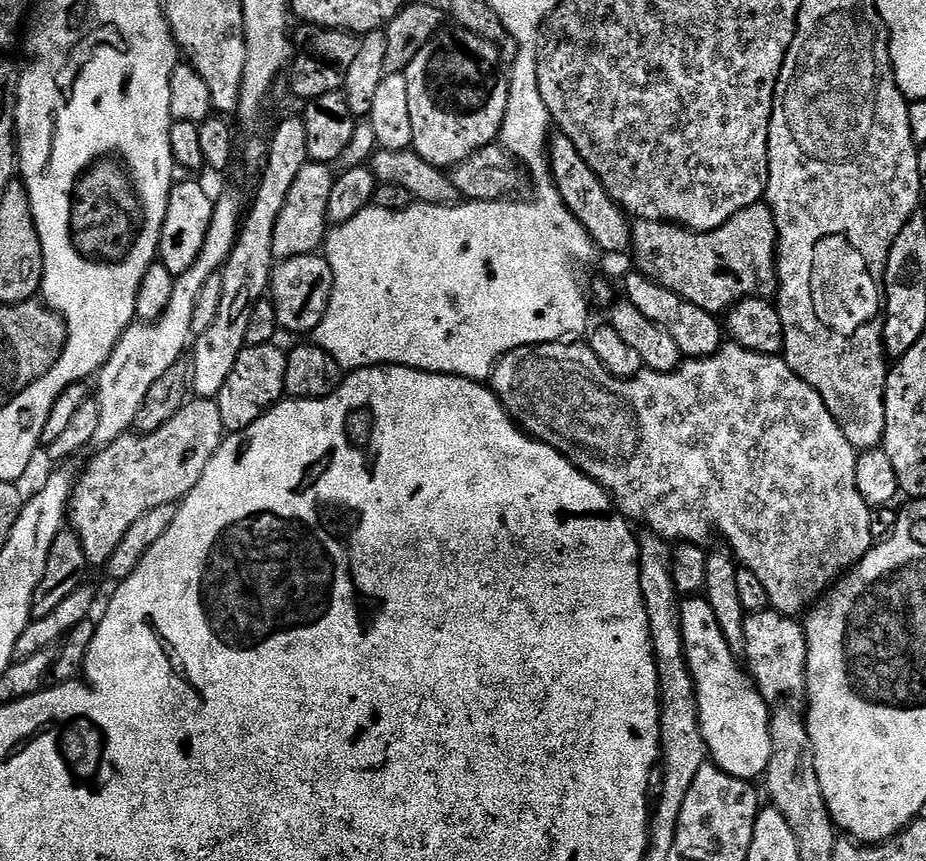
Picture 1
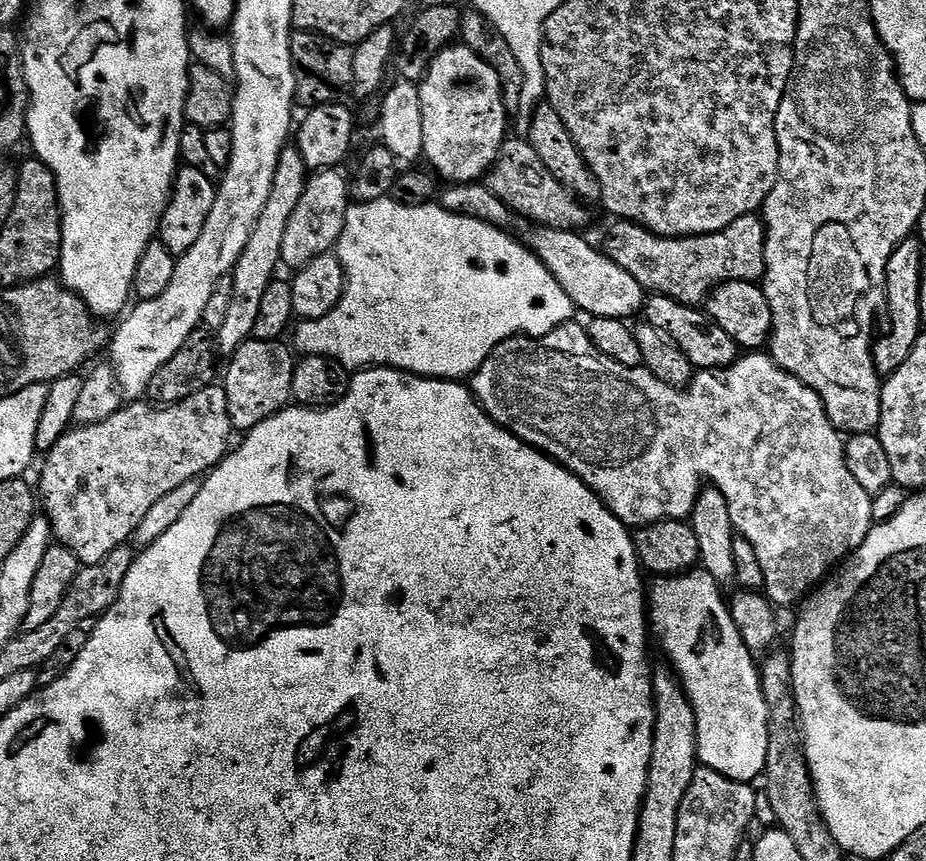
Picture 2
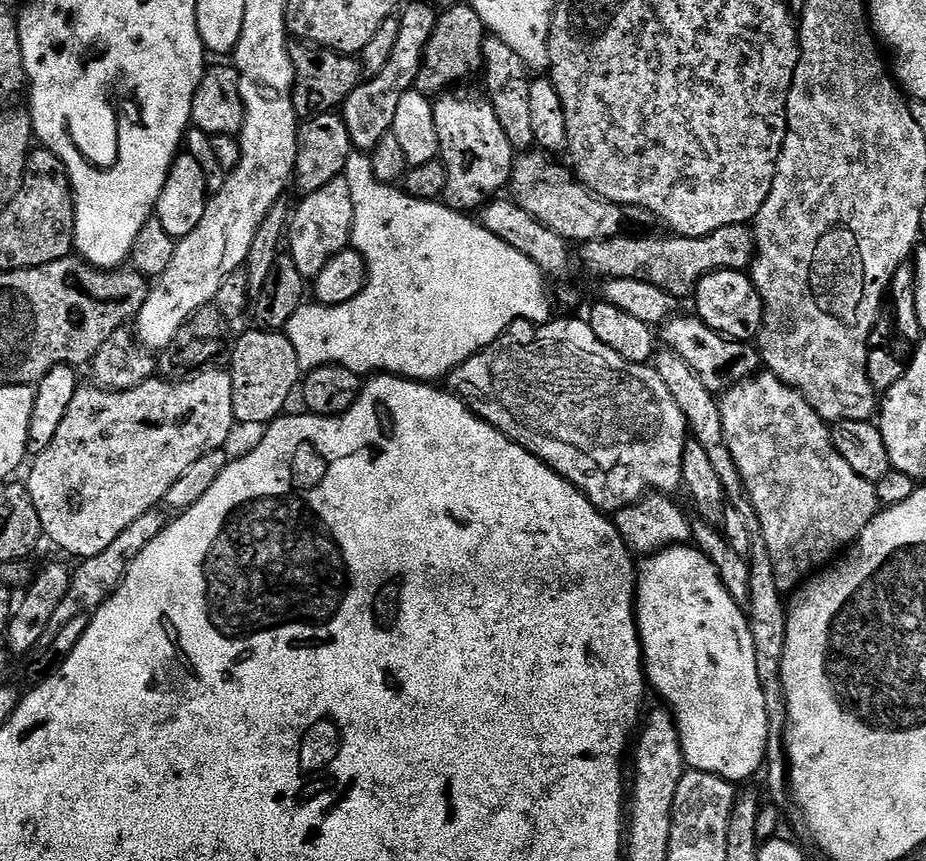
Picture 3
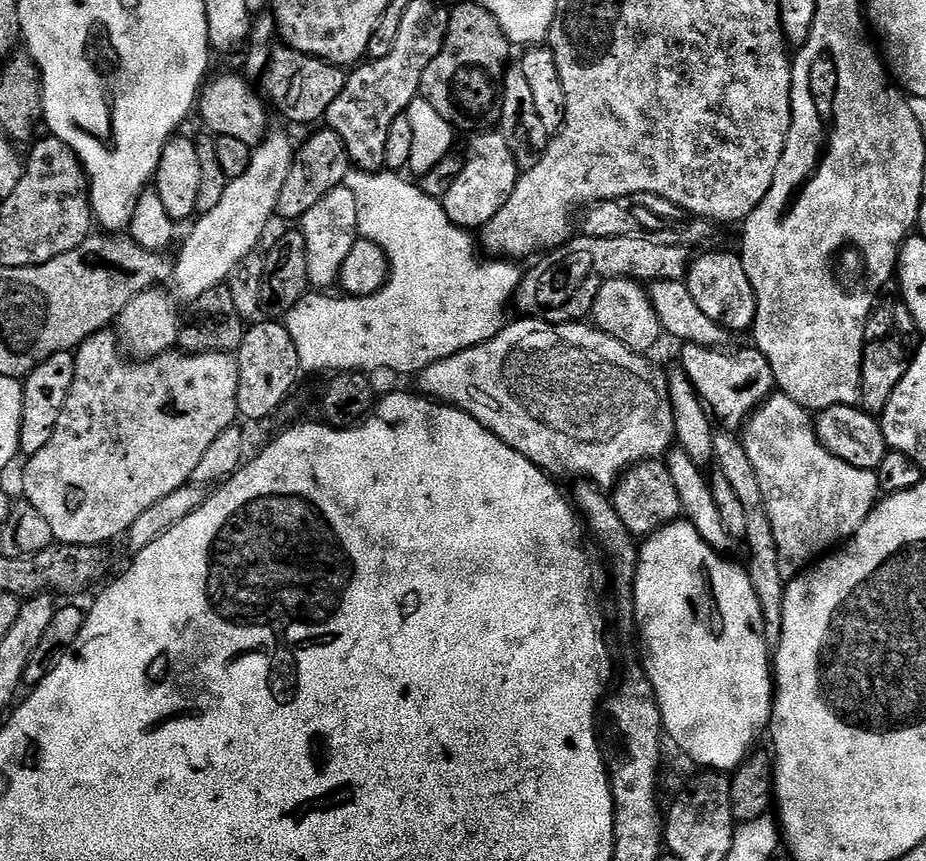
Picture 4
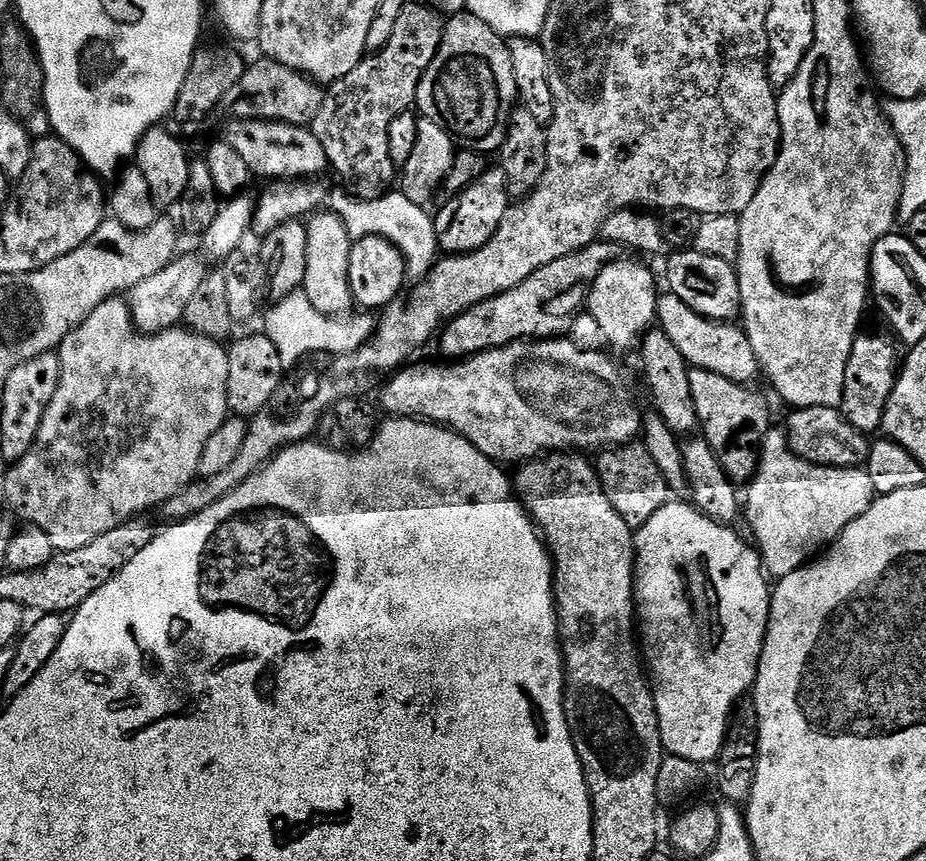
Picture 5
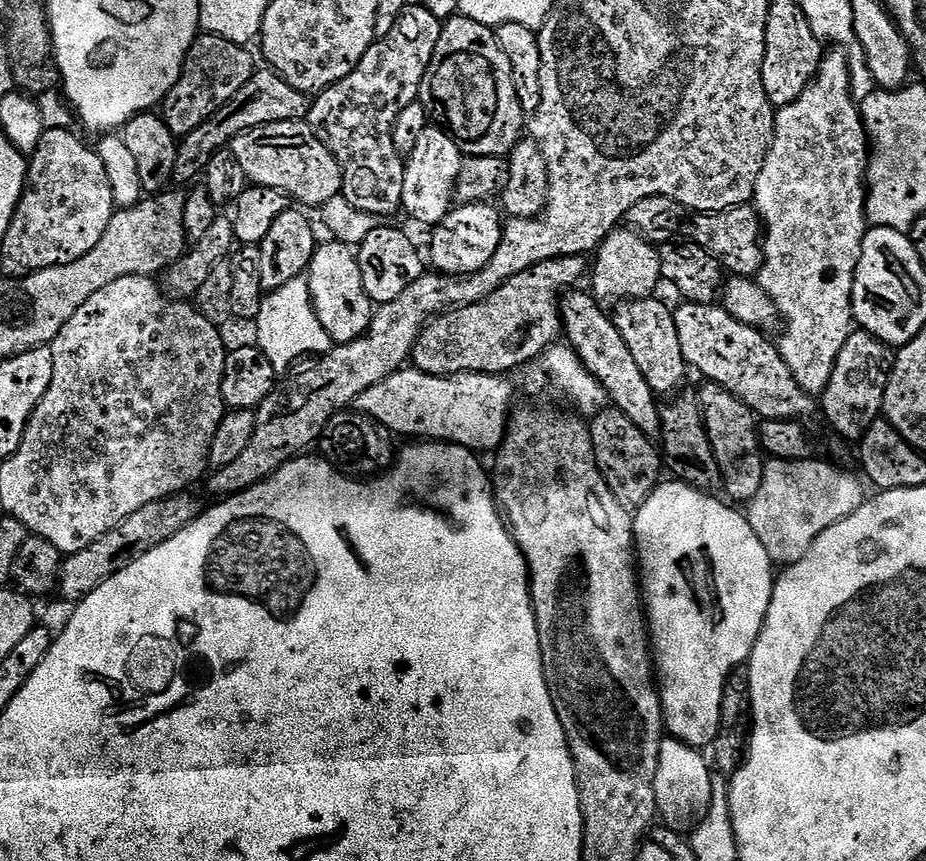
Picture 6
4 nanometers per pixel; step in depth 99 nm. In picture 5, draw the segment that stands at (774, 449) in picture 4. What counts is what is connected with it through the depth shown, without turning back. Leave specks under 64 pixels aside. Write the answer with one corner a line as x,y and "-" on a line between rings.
776,428
769,429
761,444
759,466
746,491
748,494
744,496
744,519
746,518
754,534
753,541
759,551
761,564
774,578
793,572
796,567
831,545
854,518
860,517
869,508
876,496
873,482
865,469
826,468
798,459
788,444
787,433

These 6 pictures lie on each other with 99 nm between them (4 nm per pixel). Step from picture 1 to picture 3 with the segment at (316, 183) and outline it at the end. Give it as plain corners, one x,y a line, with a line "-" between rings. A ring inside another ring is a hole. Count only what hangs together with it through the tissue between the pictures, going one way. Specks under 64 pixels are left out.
344,176
334,178
327,186
322,186
314,194
304,196
301,204
294,208
290,216
290,236
298,243
290,249
290,255
297,268
306,278
315,277
318,269
329,256
337,256
350,244
349,232
354,218
354,202
350,198
350,186
-
307,240
317,240
317,244
304,244

